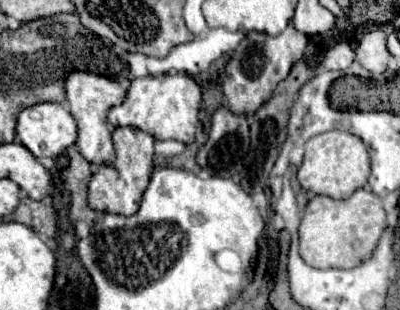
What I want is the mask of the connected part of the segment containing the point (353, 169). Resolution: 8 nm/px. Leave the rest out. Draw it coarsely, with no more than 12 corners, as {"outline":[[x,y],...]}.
{"outline":[[347,131],[305,143],[305,191],[347,199],[367,185],[371,153]]}

